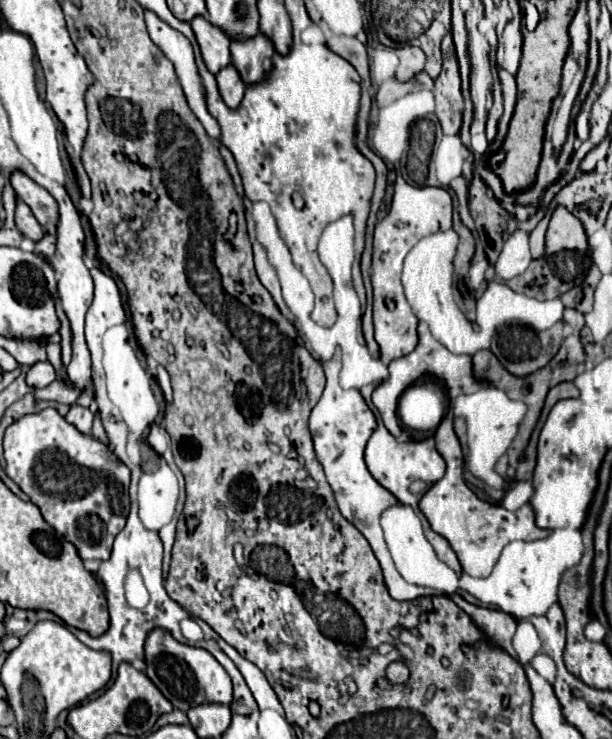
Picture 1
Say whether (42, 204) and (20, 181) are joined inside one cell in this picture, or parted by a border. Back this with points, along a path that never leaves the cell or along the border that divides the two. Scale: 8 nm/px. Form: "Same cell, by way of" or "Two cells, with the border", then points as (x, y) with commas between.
Same cell, by way of (35, 191)

